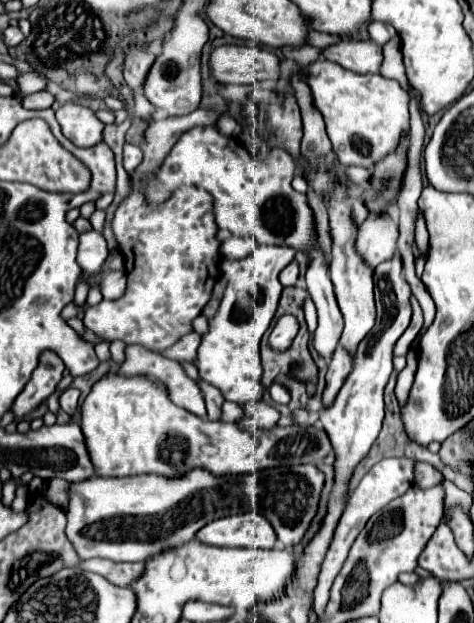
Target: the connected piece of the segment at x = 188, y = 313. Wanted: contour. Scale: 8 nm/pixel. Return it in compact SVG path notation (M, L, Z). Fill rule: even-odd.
M132 183L134 193L120 203L112 219L112 229L126 261L128 289L116 301L100 301L98 305L90 307L84 315L84 325L94 335L106 341L122 339L124 343L138 343L150 351L162 353L176 341L180 341L184 335L192 333L192 321L210 301L214 283L220 277L220 243L216 239L218 227L214 223L210 193L206 193L204 189L186 187L176 191L176 195L166 205L162 205L160 211L152 211L150 207L146 207L144 201L144 185L146 183Z

